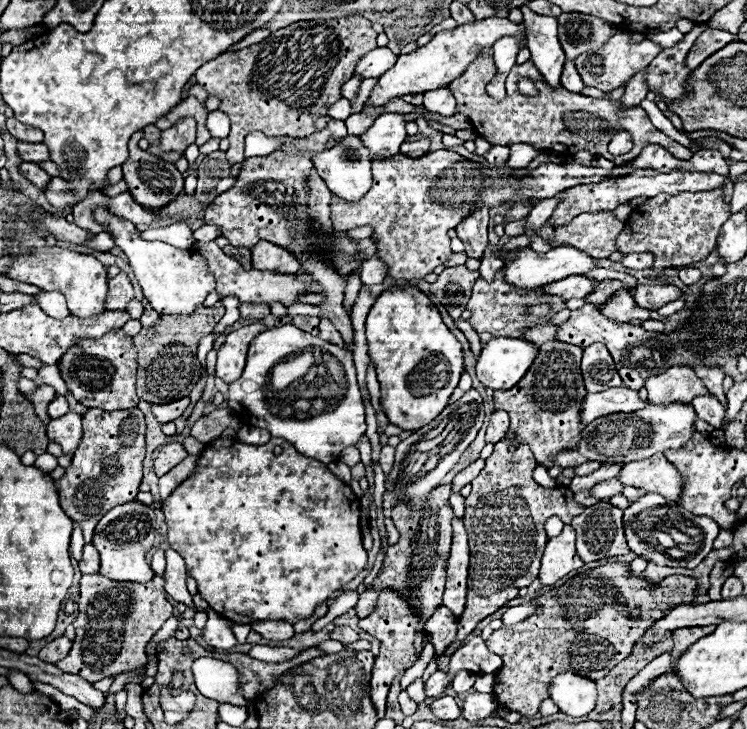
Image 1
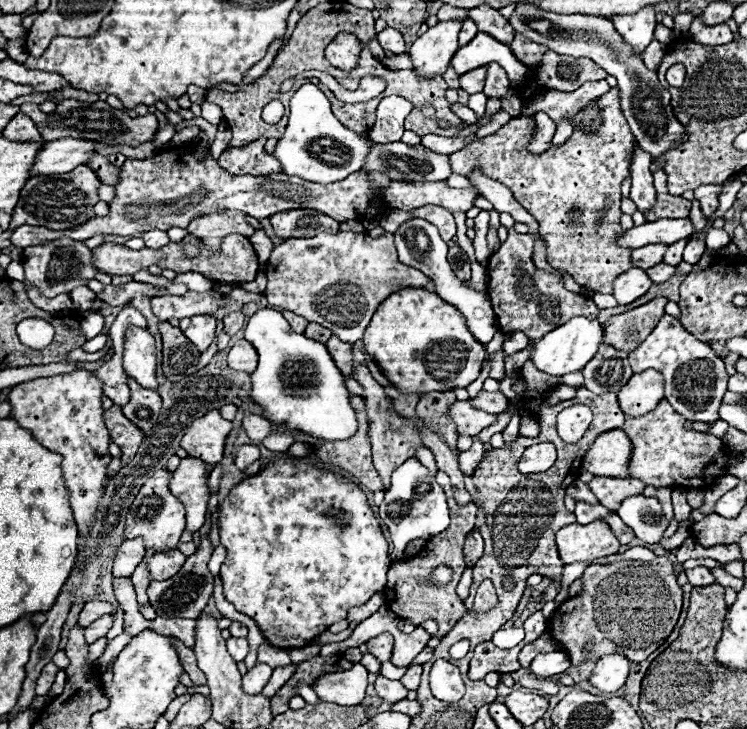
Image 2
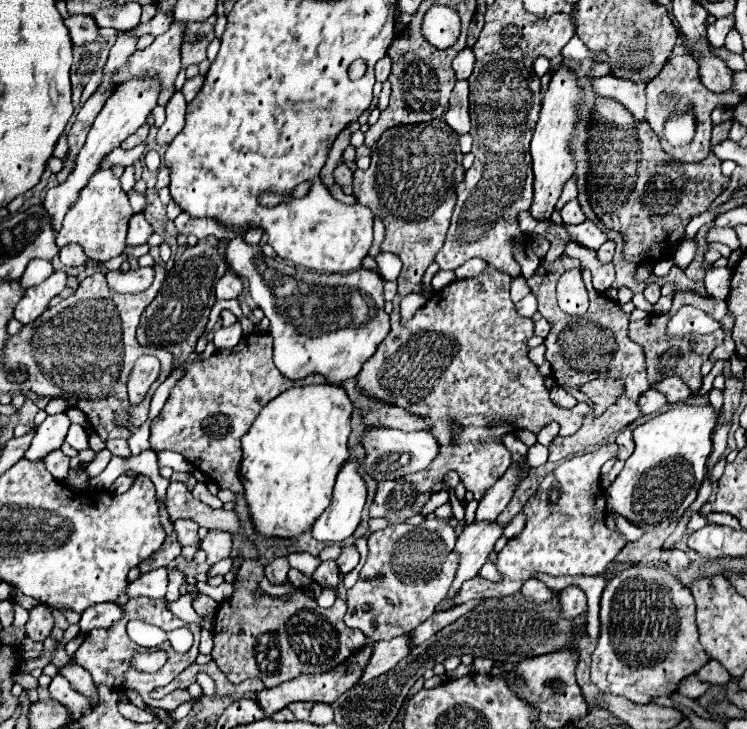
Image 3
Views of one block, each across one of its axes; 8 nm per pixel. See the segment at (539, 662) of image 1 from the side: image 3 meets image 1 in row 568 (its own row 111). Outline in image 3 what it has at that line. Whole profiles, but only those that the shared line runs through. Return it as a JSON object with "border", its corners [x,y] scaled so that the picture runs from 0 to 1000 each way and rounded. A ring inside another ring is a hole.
{"border":[[[798,134],[784,206],[790,222],[784,239],[790,283],[811,313],[835,324],[833,351],[849,362],[876,362],[900,354],[916,326],[918,307],[945,291],[977,252],[959,214],[948,214],[934,225],[913,225],[894,217],[867,165],[851,165],[822,134]]]}

